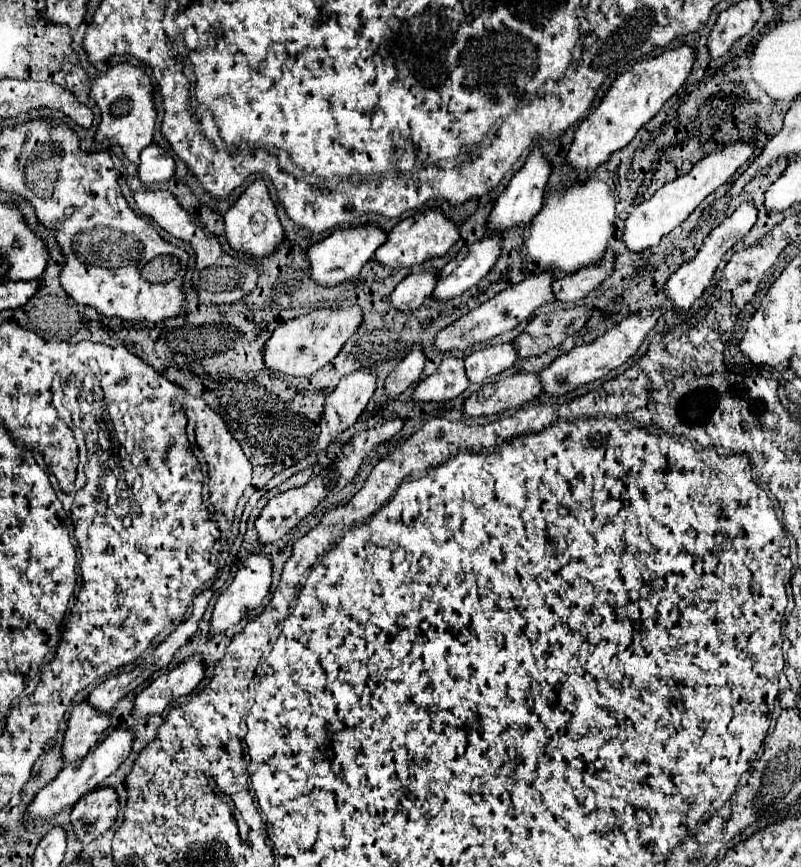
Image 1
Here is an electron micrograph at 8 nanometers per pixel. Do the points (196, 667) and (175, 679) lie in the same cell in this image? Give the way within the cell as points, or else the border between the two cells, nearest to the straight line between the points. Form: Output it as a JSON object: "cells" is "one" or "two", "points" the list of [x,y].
{"cells":"one","points":[[190,671]]}

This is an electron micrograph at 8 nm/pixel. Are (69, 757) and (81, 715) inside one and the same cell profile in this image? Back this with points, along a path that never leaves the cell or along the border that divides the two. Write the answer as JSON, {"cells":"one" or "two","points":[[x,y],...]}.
{"cells":"one","points":[[72,736]]}

